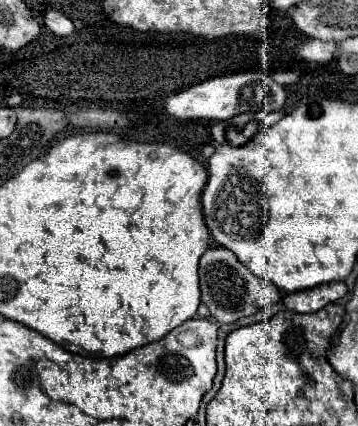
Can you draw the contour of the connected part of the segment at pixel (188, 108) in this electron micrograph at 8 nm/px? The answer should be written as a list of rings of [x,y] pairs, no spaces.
[[[247,71],[233,73],[223,77],[213,77],[193,87],[187,87],[181,93],[175,93],[165,99],[165,109],[177,119],[211,119],[211,121],[229,121],[241,113],[261,113],[261,111],[279,111],[287,99],[283,85],[273,81],[265,73]]]

